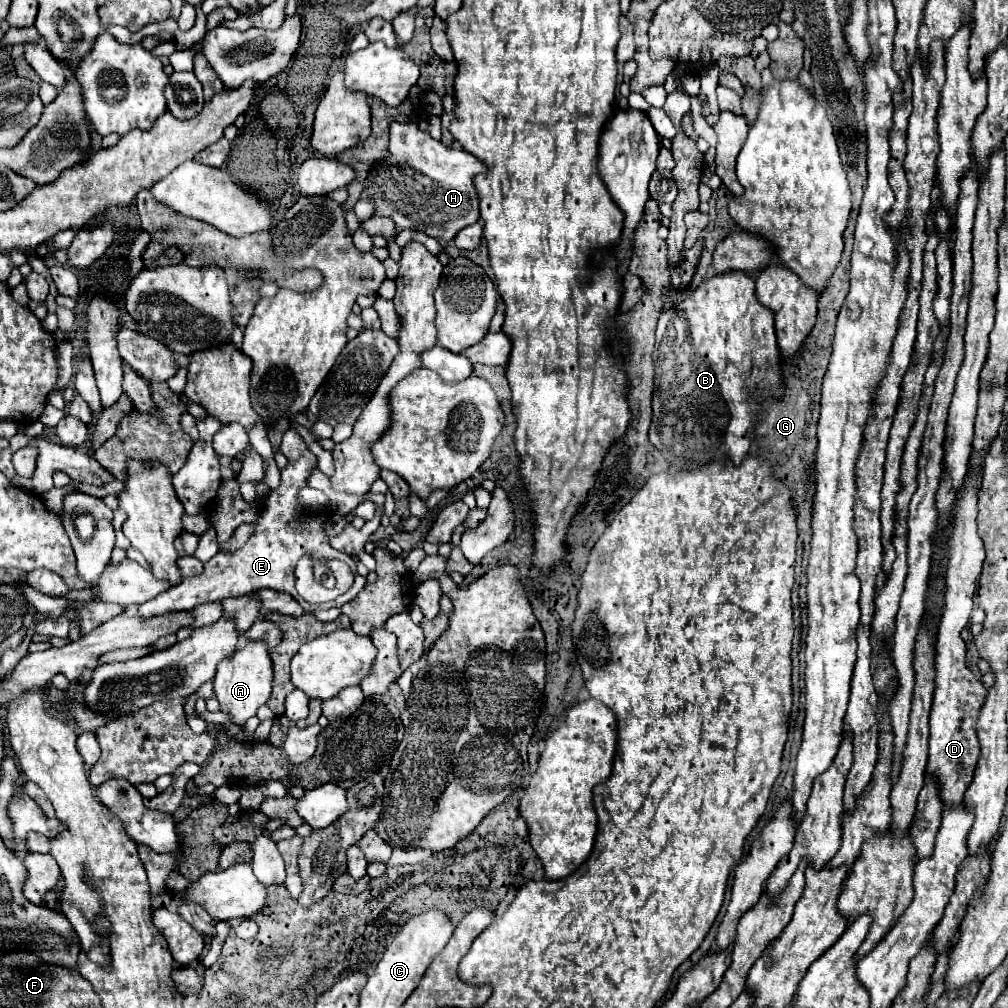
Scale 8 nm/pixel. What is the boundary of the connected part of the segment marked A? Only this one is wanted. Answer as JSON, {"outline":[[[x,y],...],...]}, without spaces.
{"outline":[[[262,641],[246,643],[242,651],[236,651],[228,661],[222,661],[218,665],[214,677],[214,695],[220,703],[220,711],[228,713],[234,725],[244,727],[244,723],[256,715],[256,709],[268,701],[270,691],[272,691],[272,661]]]}

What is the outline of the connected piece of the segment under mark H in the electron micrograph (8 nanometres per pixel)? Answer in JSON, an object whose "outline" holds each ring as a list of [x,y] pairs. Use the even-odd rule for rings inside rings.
{"outline":[[[390,123],[390,143],[388,155],[374,163],[366,177],[366,193],[374,203],[374,217],[388,217],[394,221],[396,233],[404,229],[418,229],[426,235],[438,239],[442,247],[456,237],[456,233],[468,225],[478,223],[478,195],[472,185],[472,177],[484,173],[484,163],[478,161],[474,155],[466,153],[464,149],[448,149],[440,141],[434,141],[426,131],[420,131],[414,123]],[[430,177],[434,183],[426,183]]]}

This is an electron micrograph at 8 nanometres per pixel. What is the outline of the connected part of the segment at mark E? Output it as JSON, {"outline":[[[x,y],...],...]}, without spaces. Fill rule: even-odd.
{"outline":[[[294,429],[286,431],[286,435],[282,439],[282,445],[280,445],[280,451],[286,455],[288,465],[282,469],[280,485],[276,489],[272,489],[264,497],[264,501],[262,501],[264,509],[262,509],[262,513],[260,513],[260,517],[256,521],[254,533],[248,539],[248,543],[236,553],[218,551],[210,561],[204,563],[204,571],[200,575],[186,577],[186,579],[182,579],[180,585],[170,587],[168,591],[156,595],[152,601],[142,603],[138,607],[140,617],[154,617],[154,615],[164,615],[164,613],[172,613],[172,611],[190,611],[190,609],[194,609],[194,607],[198,607],[202,603],[212,603],[212,601],[222,601],[222,599],[228,599],[228,597],[238,597],[238,595],[250,593],[252,589],[258,591],[258,589],[264,589],[264,587],[290,593],[310,613],[314,613],[318,609],[338,607],[342,603],[348,603],[350,599],[354,599],[360,593],[360,589],[366,585],[366,579],[356,573],[356,563],[348,555],[342,555],[342,553],[338,553],[338,557],[342,561],[348,561],[348,565],[352,567],[352,571],[356,575],[354,585],[344,595],[340,595],[332,603],[325,602],[320,605],[312,605],[312,603],[306,603],[296,593],[296,589],[294,589],[294,567],[296,567],[296,561],[304,553],[312,553],[312,557],[320,557],[320,521],[328,521],[330,511],[310,513],[310,511],[304,511],[298,505],[300,489],[304,489],[308,485],[308,477],[310,477],[312,469],[316,469],[318,459],[306,447],[306,443],[298,437],[298,433]],[[292,521],[296,521],[298,527],[290,527]]]}

